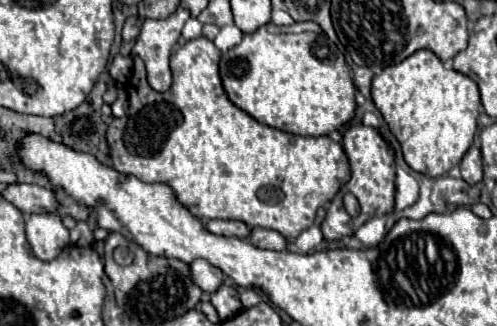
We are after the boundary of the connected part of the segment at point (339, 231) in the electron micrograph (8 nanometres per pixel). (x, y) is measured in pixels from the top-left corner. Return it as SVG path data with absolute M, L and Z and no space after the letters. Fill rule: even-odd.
M341 194L329 204L329 210L321 224L321 232L325 240L341 240L345 236L353 236L351 216L341 210Z

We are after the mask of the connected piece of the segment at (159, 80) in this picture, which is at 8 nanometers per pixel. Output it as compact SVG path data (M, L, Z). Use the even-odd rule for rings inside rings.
M177 8L169 18L145 20L131 56L139 56L147 66L147 78L153 90L165 92L171 86L169 56L181 36L183 24L191 18L187 8Z

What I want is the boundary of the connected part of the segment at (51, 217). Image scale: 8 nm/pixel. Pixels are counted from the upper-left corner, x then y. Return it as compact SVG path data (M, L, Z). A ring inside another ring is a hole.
M31 214L27 220L27 242L39 260L51 262L69 244L69 230L57 214Z

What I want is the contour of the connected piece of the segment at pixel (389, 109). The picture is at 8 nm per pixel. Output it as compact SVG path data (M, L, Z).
M417 50L373 78L371 98L399 140L405 162L419 174L445 176L471 148L481 108L477 84L453 68L447 70L431 50Z

